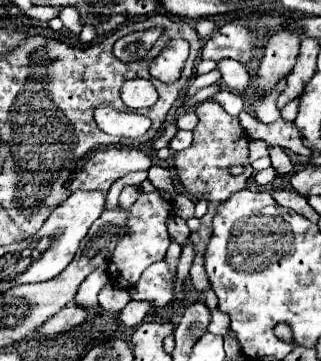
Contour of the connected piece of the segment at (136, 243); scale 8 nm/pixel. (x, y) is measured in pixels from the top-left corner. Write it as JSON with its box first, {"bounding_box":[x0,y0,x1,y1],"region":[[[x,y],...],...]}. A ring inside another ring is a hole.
{"bounding_box":[108,191,172,289],"region":[[[158,191],[142,193],[138,197],[138,201],[126,209],[126,213],[128,213],[128,229],[126,229],[124,237],[118,241],[118,245],[110,257],[110,263],[108,263],[108,273],[110,273],[112,283],[120,285],[122,289],[136,285],[136,281],[140,279],[142,271],[148,265],[164,259],[166,249],[170,245],[170,237],[166,231],[166,219],[172,213],[172,203],[162,199]]]}

